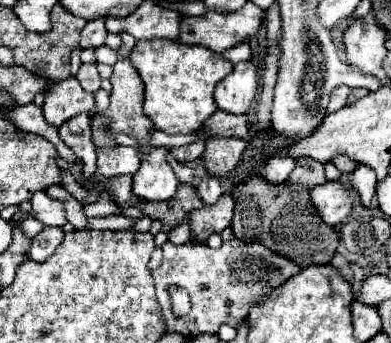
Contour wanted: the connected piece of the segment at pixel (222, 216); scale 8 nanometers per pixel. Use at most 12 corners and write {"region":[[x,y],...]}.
{"region":[[233,198],[193,210],[191,240],[207,242],[233,218]]}

